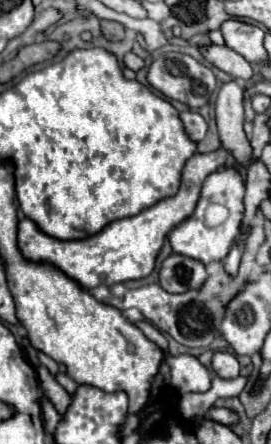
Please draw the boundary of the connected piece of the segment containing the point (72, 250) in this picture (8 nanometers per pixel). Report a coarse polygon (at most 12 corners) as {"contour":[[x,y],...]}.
{"contour":[[229,152],[193,154],[175,196],[81,240],[19,222],[27,260],[83,288],[145,278]]}

